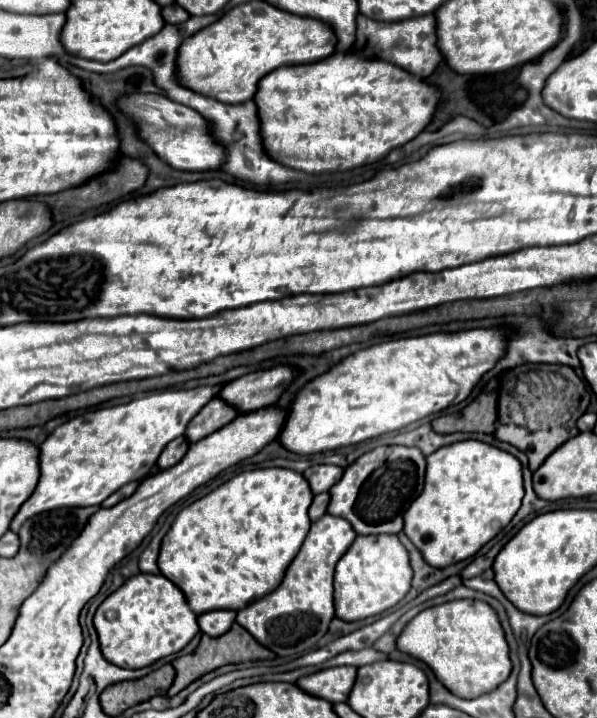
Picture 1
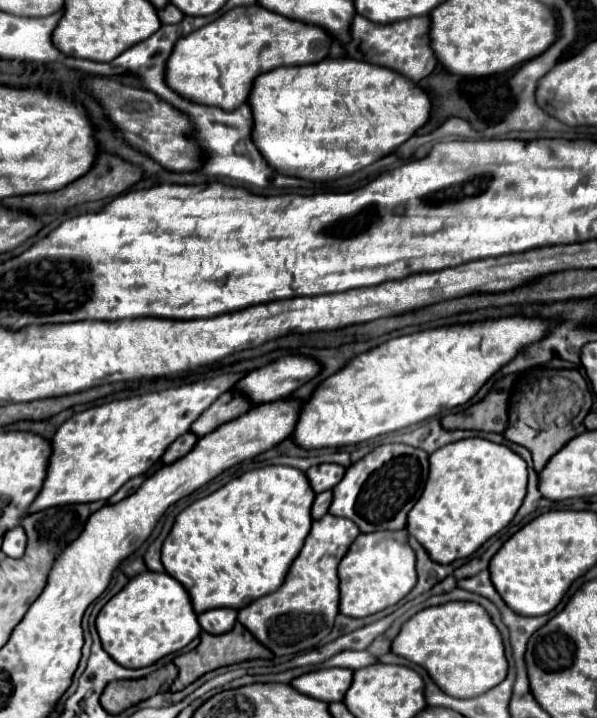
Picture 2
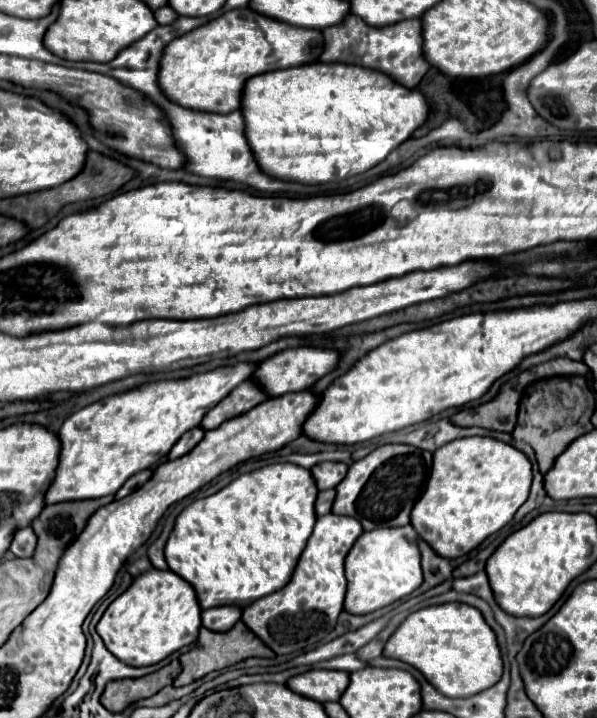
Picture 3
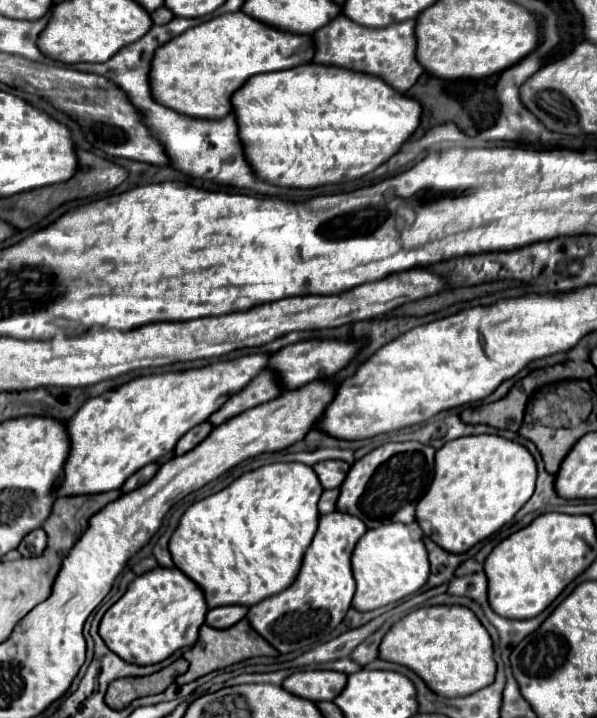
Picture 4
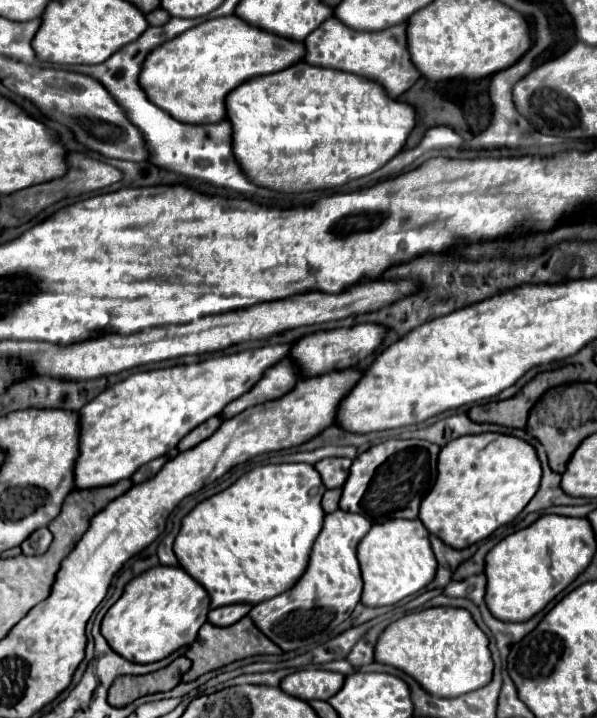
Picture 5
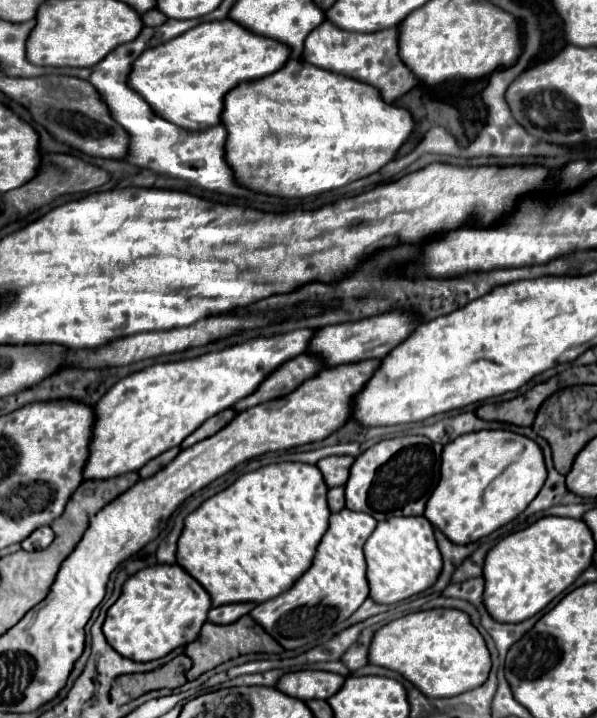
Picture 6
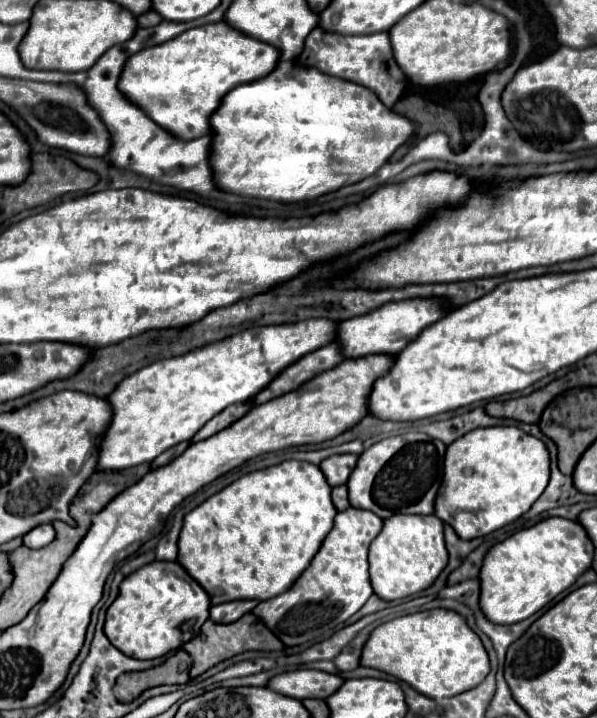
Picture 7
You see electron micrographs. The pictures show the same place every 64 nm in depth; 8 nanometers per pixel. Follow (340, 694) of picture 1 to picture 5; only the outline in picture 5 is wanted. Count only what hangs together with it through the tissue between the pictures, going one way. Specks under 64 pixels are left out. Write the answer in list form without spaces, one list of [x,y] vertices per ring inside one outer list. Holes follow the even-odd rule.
[[[300,670],[286,676],[280,684],[284,692],[302,700],[330,700],[344,684],[344,674],[328,670]]]

